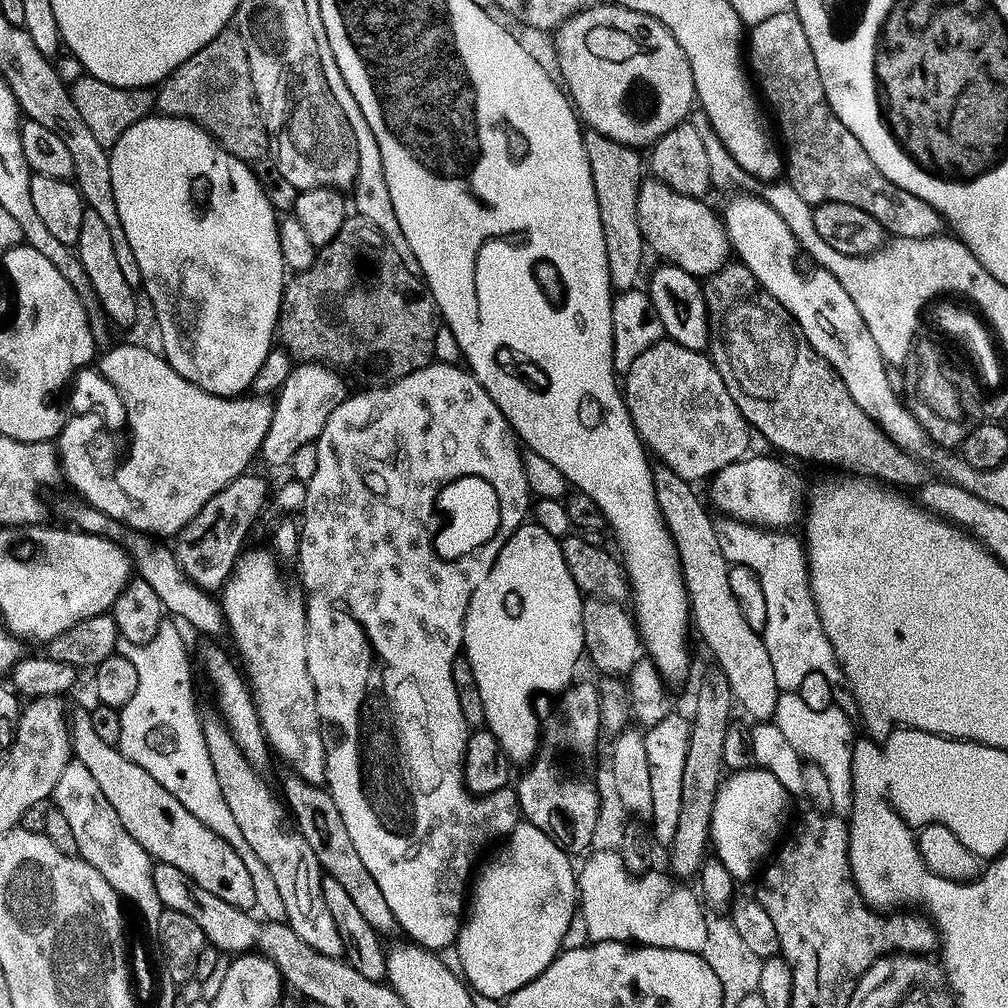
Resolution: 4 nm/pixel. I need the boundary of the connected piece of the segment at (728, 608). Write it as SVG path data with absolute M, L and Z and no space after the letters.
M657 463L652 470L652 477L654 478L654 490L655 490L655 500L658 502L659 512L663 516L664 524L667 526L668 533L671 534L671 540L675 544L676 553L679 556L680 562L680 572L683 574L684 588L687 590L688 602L689 602L689 613L690 618L693 624L693 627L696 628L704 640L707 648L710 650L711 654L716 658L715 663L717 667L723 670L723 673L727 675L727 681L730 682L730 688L732 690L733 699L737 702L737 705L740 705L754 718L753 721L756 722L766 722L769 721L776 712L777 708L777 699L780 696L780 688L777 686L777 679L774 675L774 666L771 665L770 654L766 651L766 646L764 642L764 637L761 633L756 632L752 626L746 621L746 618L742 615L742 610L739 609L738 602L735 601L734 594L731 593L730 580L729 580L729 570L731 565L729 564L725 555L722 554L721 548L719 548L719 541L717 536L717 530L715 521L713 517L710 518L708 512L709 509L707 505L702 504L701 500L698 498L697 494L694 492L695 488L689 481L679 478L678 474L670 470L669 467L665 464Z

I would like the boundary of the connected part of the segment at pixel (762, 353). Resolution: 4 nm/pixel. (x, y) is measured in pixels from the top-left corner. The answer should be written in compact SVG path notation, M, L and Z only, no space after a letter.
M729 262L707 277L702 287L710 325L707 355L718 374L722 374L722 382L726 382L726 390L730 390L730 398L734 398L738 410L757 433L760 431L777 448L777 453L785 452L780 454L813 460L816 464L838 464L842 470L888 486L919 486L930 479L929 469L911 452L890 442L886 433L864 413L862 406L850 398L850 390L846 390L840 375L816 355L796 319L762 287L746 265Z

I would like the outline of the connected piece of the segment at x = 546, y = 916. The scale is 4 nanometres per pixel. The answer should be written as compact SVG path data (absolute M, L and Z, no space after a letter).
M527 822L517 824L516 829L507 836L503 844L504 849L481 872L479 869L475 873L474 883L470 888L470 903L467 905L466 915L463 917L460 926L460 934L456 937L454 945L462 958L462 966L459 971L462 973L463 979L466 981L469 989L476 996L494 998L498 1001L503 1001L514 990L518 990L530 983L534 978L538 978L538 974L542 974L546 970L546 966L550 966L550 962L556 956L560 955L562 951L560 947L562 934L566 934L566 926L570 926L570 918L578 911L578 872L574 864L572 868L571 862L568 861L570 856L565 849L559 848L551 838L546 834L542 834L542 830L538 830L538 826Z

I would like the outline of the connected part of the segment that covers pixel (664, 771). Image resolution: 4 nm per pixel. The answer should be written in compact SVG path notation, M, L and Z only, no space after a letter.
M673 712L658 725L648 728L644 732L646 742L646 758L649 761L650 790L653 795L652 815L650 817L650 831L653 841L660 847L671 847L673 836L678 830L679 807L682 796L682 770L686 764L686 750L688 749L691 723L689 719Z

